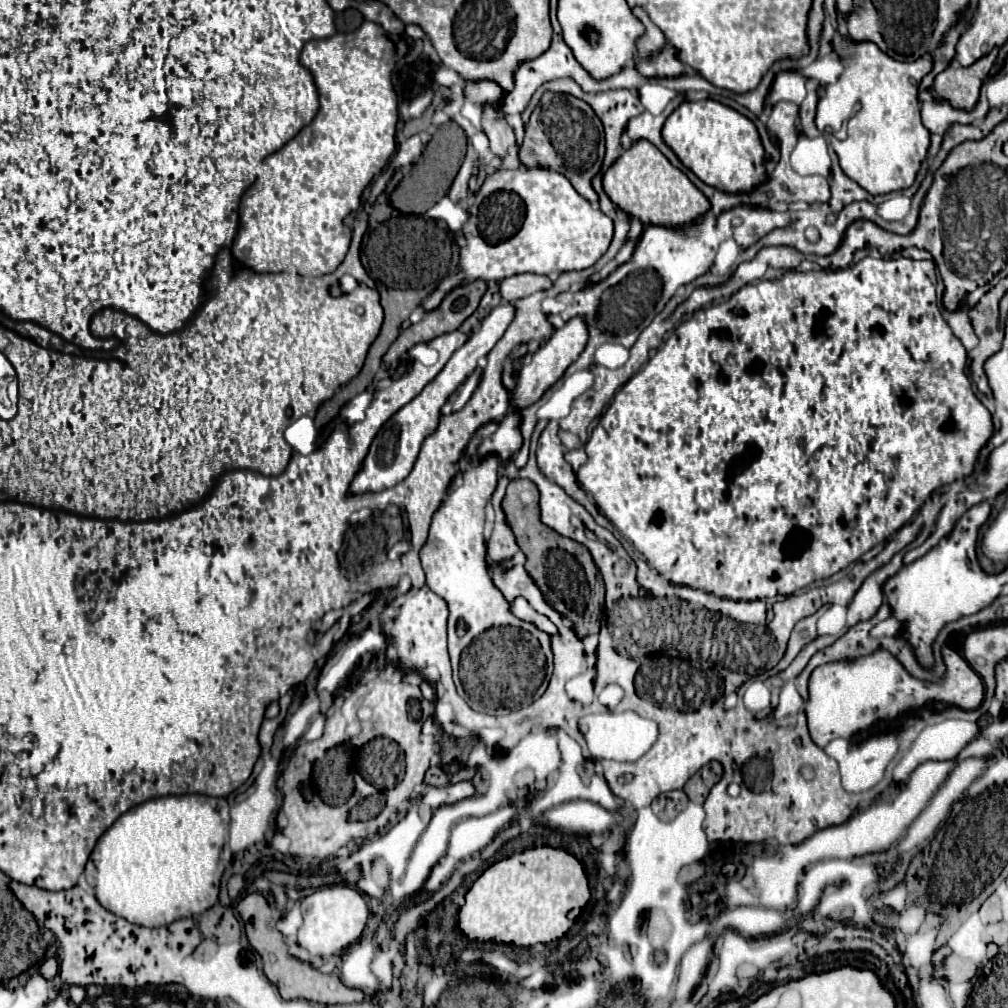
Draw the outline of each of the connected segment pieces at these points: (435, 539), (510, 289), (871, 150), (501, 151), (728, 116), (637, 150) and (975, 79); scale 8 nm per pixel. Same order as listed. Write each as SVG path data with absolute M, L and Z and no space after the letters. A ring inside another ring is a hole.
M498 455L472 457L468 471L460 471L456 477L458 485L452 485L444 495L440 507L436 509L430 535L420 551L422 567L426 571L426 585L440 595L450 609L448 617L448 651L452 665L460 665L460 653L466 645L472 643L474 637L484 633L490 627L512 625L530 631L534 637L548 637L548 633L540 631L534 623L522 621L510 613L510 605L504 595L494 587L488 563L486 563L486 545L484 545L484 523L486 523L486 501L492 497L496 487L498 473Z
M522 273L522 275L514 275L514 277L508 277L506 281L502 281L500 283L500 295L502 295L502 301L514 303L516 299L528 297L536 291L544 291L550 287L552 287L552 281L546 275Z
M840 35L840 45L832 41L832 49L840 55L844 71L836 83L824 87L818 99L816 127L824 131L826 127L848 123L846 141L838 141L832 135L828 135L828 141L840 159L842 171L854 177L858 185L866 185L870 193L884 195L910 187L930 145L930 133L926 133L920 121L918 85L932 69L932 59L920 57L912 63L896 61L876 43L852 41L848 35ZM856 103L860 103L862 109L852 113Z
M498 103L482 105L482 129L490 139L490 151L498 157L506 157L508 147L516 143L514 131L508 125L502 107Z
M714 99L682 101L666 119L662 127L662 139L690 171L720 191L746 191L766 177L764 149L756 125L736 109Z
M646 139L632 143L606 169L602 187L618 209L640 217L644 225L688 225L710 209L704 193Z
M992 49L988 55L980 57L970 67L960 65L946 67L942 73L936 75L932 89L936 91L936 95L950 101L954 107L972 109L978 101L982 79L988 75L988 71L996 61L996 53L998 49Z

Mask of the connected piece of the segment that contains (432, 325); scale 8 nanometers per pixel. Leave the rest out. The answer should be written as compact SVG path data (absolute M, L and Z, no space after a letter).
M472 281L470 285L454 287L454 289L444 297L444 301L438 305L438 309L436 309L434 313L426 313L426 317L424 317L420 323L416 323L416 325L412 325L412 327L404 329L404 331L398 335L398 339L392 343L392 347L390 347L388 353L384 355L384 363L390 365L390 363L392 363L394 359L398 359L404 351L408 351L410 347L414 347L414 345L418 345L418 343L428 343L428 341L432 341L432 339L438 337L438 335L456 331L456 329L476 311L476 307L478 307L478 303L480 303L480 299L482 299L484 293L486 293L486 283L484 283L484 281Z

